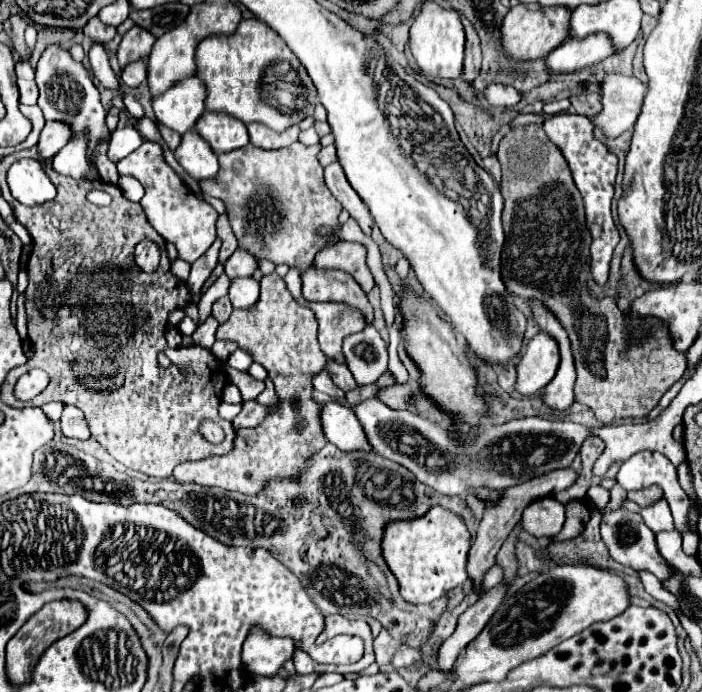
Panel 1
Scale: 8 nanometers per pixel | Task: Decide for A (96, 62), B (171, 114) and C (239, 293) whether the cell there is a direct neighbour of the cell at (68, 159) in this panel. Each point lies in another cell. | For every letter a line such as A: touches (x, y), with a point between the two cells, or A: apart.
A: apart
B: apart
C: apart

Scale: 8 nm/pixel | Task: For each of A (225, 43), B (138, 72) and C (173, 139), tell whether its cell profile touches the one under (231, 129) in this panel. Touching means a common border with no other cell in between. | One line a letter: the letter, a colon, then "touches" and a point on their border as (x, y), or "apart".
A: touches (228, 113)
B: apart
C: apart

